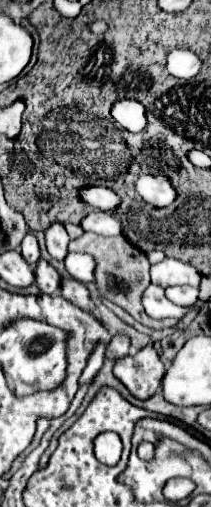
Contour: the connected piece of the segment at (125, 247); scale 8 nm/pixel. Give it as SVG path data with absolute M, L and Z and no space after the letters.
M86 232L84 236L72 240L70 246L68 246L68 250L70 252L88 252L88 254L92 254L98 260L96 286L98 286L102 298L106 298L106 300L122 306L134 320L138 320L138 322L142 322L142 324L146 324L150 328L160 330L160 328L176 326L176 322L170 320L170 318L164 318L164 320L150 318L144 312L144 308L142 308L142 304L140 304L138 298L130 300L130 282L150 282L150 274L148 274L150 262L146 258L146 254L142 250L138 250L136 246L132 246L122 234L120 236L100 236L100 234L94 234L94 232Z

